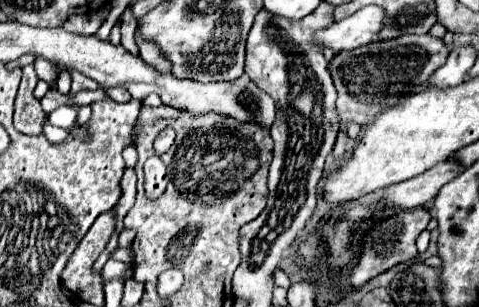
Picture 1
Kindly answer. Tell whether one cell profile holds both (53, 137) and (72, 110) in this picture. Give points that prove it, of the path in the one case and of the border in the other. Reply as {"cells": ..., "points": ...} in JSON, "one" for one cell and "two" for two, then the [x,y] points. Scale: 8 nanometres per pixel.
{"cells":"two","points":[[47,121],[51,125],[67,129],[67,131],[70,131],[72,134]]}

